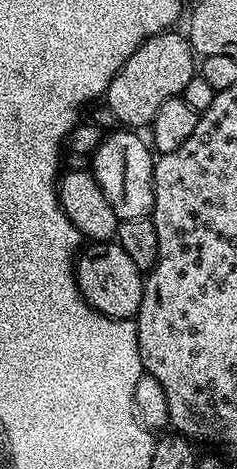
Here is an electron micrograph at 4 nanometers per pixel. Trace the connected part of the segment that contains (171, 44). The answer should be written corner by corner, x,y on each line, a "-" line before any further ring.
179,30
162,32
137,46
137,50
129,54
129,62
117,70
105,93
107,108
123,123
120,125
131,130
146,129
157,114
157,109
169,102
169,98
182,96
189,78
195,75
197,57
191,49
190,39

